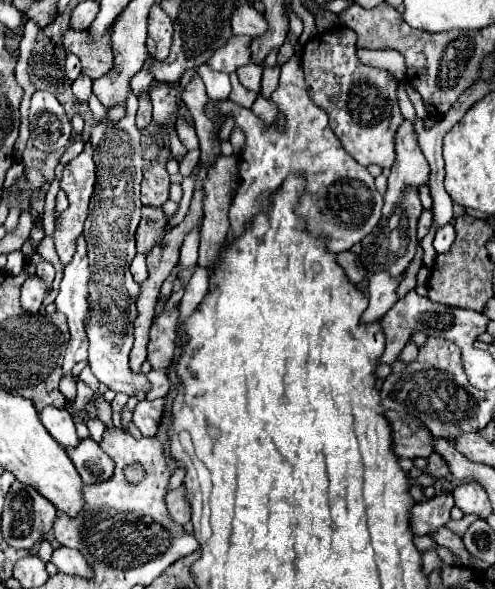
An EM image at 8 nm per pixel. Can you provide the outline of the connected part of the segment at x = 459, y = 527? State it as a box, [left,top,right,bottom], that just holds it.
[446,514,478,538]

